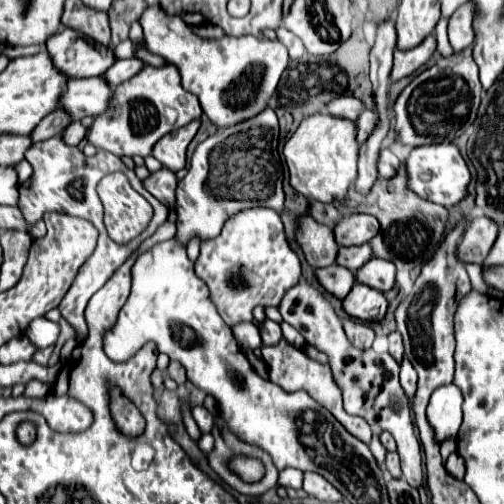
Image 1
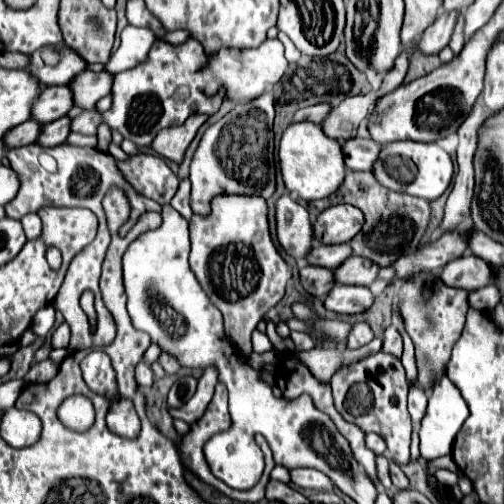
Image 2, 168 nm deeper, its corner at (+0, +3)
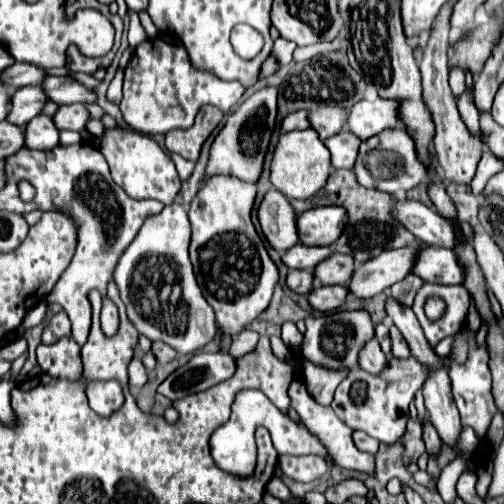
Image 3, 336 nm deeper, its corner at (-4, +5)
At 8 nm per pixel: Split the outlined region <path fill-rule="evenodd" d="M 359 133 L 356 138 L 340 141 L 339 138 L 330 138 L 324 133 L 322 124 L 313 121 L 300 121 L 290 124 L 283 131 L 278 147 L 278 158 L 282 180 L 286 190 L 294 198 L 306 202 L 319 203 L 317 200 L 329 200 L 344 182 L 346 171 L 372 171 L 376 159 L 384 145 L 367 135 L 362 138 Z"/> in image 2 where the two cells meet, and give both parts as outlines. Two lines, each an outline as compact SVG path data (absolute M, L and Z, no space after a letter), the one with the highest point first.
M300 121L290 124L283 131L278 147L278 158L282 180L286 190L294 198L306 202L319 203L317 200L329 200L344 182L346 164L343 154L344 141L339 138L330 138L324 133L322 124L313 121Z
M359 133L356 138L350 138L344 141L343 154L346 169L350 171L372 171L376 159L379 159L379 153L384 145L373 140L367 135L362 138Z

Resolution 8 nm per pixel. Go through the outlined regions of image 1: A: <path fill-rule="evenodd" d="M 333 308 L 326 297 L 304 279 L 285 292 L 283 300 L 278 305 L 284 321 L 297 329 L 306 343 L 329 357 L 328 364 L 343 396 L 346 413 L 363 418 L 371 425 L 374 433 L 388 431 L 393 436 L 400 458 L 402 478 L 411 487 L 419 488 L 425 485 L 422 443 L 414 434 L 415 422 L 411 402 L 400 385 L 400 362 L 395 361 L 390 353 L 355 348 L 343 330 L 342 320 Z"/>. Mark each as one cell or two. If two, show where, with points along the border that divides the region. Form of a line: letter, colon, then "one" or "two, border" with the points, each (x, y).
A: one

